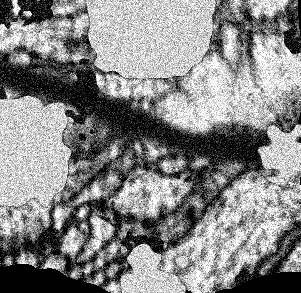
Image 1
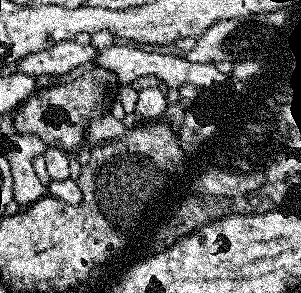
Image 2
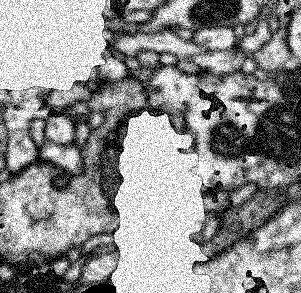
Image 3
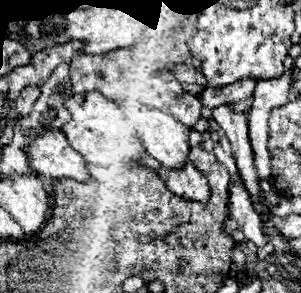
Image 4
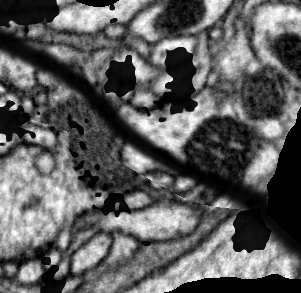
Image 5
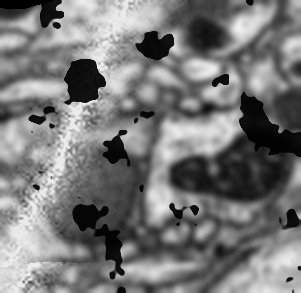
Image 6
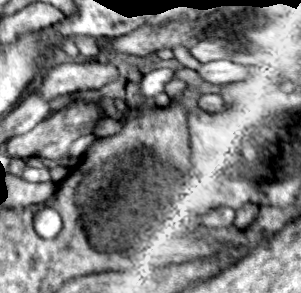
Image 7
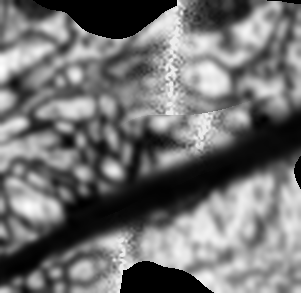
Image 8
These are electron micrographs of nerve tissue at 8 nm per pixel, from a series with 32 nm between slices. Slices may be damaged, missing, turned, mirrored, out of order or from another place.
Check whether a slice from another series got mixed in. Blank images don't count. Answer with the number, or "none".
4

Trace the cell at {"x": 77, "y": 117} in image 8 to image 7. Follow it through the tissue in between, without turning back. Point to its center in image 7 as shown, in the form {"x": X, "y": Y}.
{"x": 82, "y": 76}

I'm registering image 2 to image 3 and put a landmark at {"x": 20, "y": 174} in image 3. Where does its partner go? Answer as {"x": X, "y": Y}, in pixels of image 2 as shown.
{"x": 27, "y": 208}

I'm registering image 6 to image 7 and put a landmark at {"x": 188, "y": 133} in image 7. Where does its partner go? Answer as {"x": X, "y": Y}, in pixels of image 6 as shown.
{"x": 158, "y": 132}

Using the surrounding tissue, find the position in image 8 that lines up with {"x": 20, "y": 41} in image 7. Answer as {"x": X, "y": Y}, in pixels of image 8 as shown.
{"x": 14, "y": 80}

